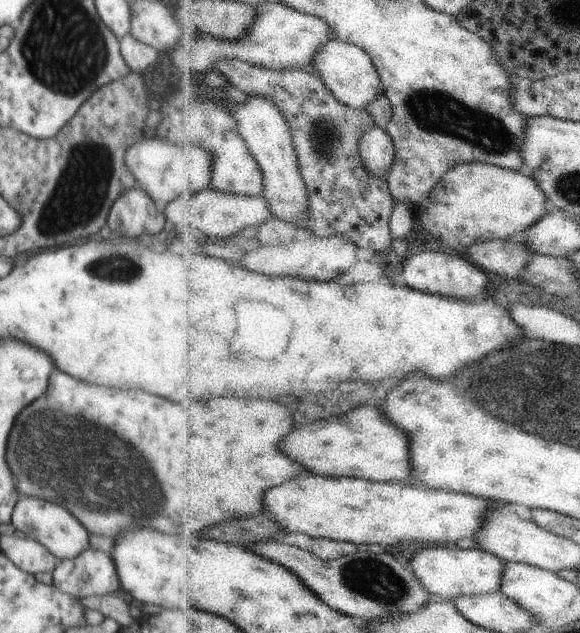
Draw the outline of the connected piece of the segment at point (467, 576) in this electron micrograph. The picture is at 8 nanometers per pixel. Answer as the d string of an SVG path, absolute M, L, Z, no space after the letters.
M442 545L427 547L416 554L408 565L417 572L417 576L431 594L454 602L463 596L487 595L501 591L507 572L506 561L495 554L483 552L478 548L464 550L456 546Z

